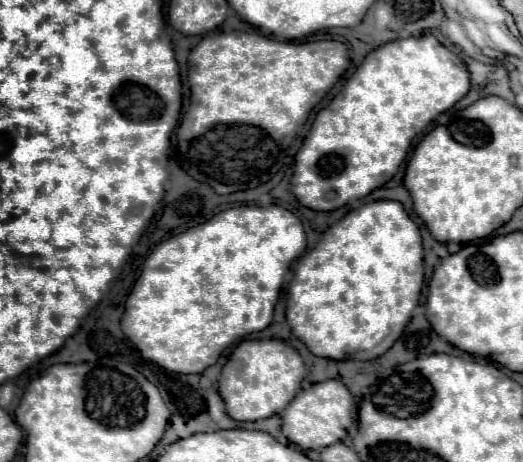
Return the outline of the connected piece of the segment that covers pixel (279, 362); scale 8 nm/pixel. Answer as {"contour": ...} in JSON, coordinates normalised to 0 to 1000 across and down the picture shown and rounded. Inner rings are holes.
{"contour":[[[533,734],[465,738],[442,764],[442,777],[423,803],[419,855],[434,877],[434,894],[449,911],[495,911],[537,894],[564,851],[576,842],[583,816],[583,786],[576,768]]]}

